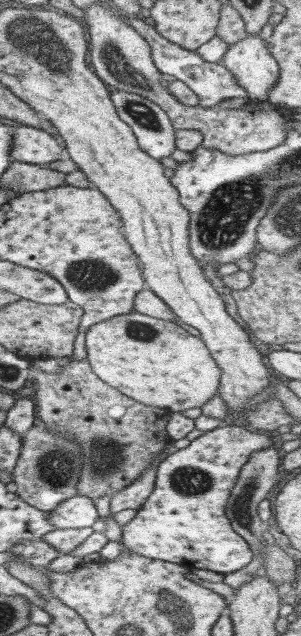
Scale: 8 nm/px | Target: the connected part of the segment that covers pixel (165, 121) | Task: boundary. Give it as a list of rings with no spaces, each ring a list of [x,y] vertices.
[[[109,89],[109,92],[110,101],[112,101],[116,114],[118,114],[118,119],[130,128],[138,148],[157,161],[163,156],[170,156],[170,153],[175,149],[175,129],[170,125],[170,117],[160,107],[146,98],[142,98],[142,96],[128,94],[128,92],[116,89]]]

